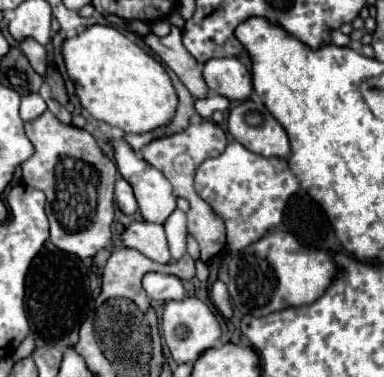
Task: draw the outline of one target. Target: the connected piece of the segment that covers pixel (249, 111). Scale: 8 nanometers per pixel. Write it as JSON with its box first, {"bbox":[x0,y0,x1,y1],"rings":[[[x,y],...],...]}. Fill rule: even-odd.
{"bbox":[227,98,289,158],"rings":[[[259,98],[235,106],[227,120],[229,134],[247,150],[265,158],[289,158],[289,138],[285,128],[271,116]]]}

